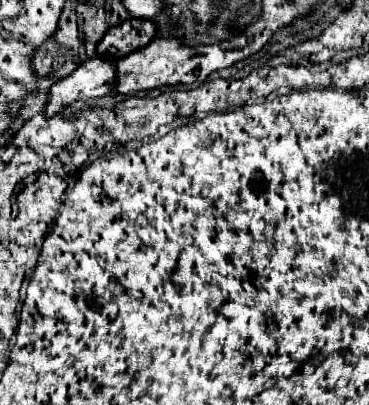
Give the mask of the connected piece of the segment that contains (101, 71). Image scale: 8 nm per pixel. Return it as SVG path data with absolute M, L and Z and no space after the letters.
M89 58L89 60L81 62L79 68L73 70L69 76L57 80L49 88L49 100L47 100L47 106L43 110L43 116L51 118L51 116L59 114L63 108L71 106L75 100L87 100L87 98L105 96L105 94L109 94L109 86L113 86L113 62L101 62L99 58Z

